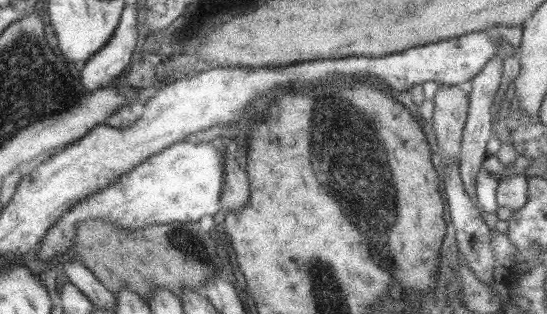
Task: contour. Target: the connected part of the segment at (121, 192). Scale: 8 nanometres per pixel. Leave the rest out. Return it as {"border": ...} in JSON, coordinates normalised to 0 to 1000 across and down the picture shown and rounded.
{"border":[[[408,446],[382,452],[331,449],[298,471],[294,484],[287,484],[287,490],[280,490],[272,503],[265,503],[247,535],[221,554],[210,580],[203,580],[192,599],[163,618],[155,637],[130,656],[115,688],[108,688],[104,707],[71,764],[73,790],[69,793],[68,822],[86,838],[90,822],[119,803],[126,787],[130,790],[141,717],[159,697],[203,704],[203,717],[210,717],[214,729],[250,729],[287,710],[360,707],[364,694],[377,685],[382,694],[391,694],[400,672],[400,605],[404,605],[404,580],[408,580],[408,557],[404,557],[408,554],[408,494],[404,494],[408,490],[408,475],[404,468],[410,459],[411,449]]]}

